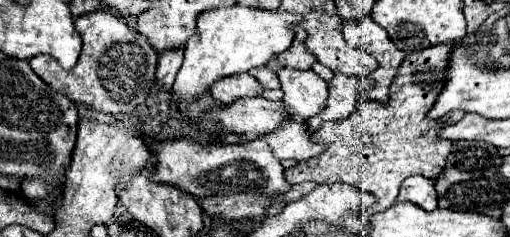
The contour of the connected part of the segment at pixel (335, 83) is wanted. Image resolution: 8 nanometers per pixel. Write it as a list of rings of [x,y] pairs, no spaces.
[[[335,75],[329,81],[329,97],[321,113],[313,115],[311,119],[305,121],[309,133],[317,131],[325,121],[335,121],[335,119],[345,119],[349,117],[357,103],[363,99],[361,93],[363,89],[369,89],[369,81],[359,79],[359,77],[345,77],[345,75]]]

